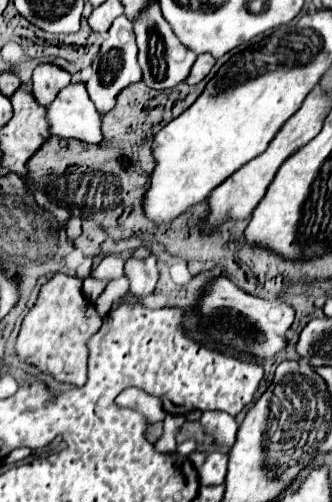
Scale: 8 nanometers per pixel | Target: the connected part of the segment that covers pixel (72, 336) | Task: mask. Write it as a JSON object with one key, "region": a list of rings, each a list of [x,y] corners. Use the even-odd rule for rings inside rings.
{"region":[[[56,273],[40,287],[34,307],[24,317],[16,339],[16,353],[22,361],[36,365],[42,373],[52,375],[56,381],[82,387],[86,383],[88,339],[96,335],[100,325],[102,325],[102,317],[96,313],[94,303],[88,301],[86,295],[82,293],[82,281],[64,273]],[[52,357],[62,359],[60,373],[52,373],[48,369],[48,361]]]}

